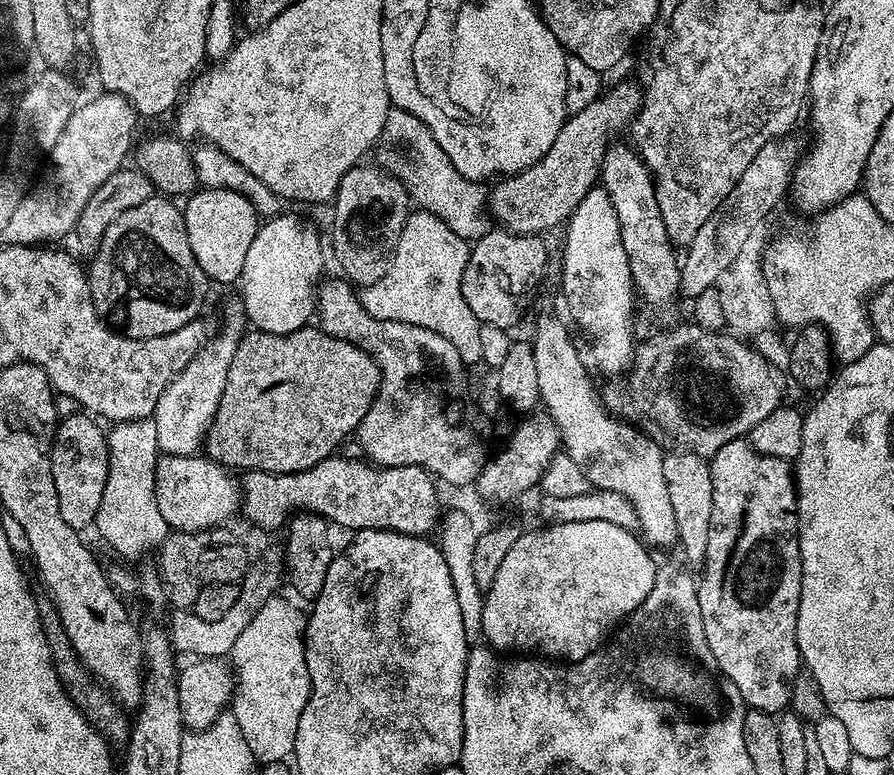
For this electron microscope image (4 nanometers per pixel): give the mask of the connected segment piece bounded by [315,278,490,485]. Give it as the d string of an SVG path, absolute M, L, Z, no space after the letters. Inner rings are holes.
M344 278L328 281L325 279L319 285L315 293L315 315L318 318L320 316L318 327L321 332L334 338L342 338L366 350L380 367L380 389L370 410L366 410L366 418L362 418L354 433L355 439L360 439L360 448L365 452L363 455L373 465L382 468L422 466L427 472L431 472L433 477L441 481L444 479L448 484L471 485L475 482L490 459L490 420L488 424L487 418L476 409L476 404L468 393L468 376L464 373L466 365L458 350L454 350L454 345L446 342L442 334L426 326L394 322L372 315L361 303L357 289Z

